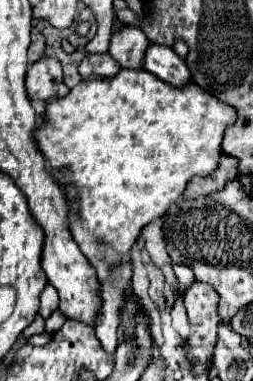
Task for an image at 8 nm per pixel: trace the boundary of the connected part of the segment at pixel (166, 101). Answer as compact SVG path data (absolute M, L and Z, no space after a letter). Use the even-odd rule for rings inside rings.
M121 70L113 78L87 78L71 92L47 106L45 122L37 130L37 144L43 152L53 178L67 186L67 200L71 208L69 228L75 234L75 242L87 254L89 262L97 270L101 280L101 322L95 326L95 336L107 354L115 356L119 338L119 310L125 300L125 292L131 284L131 266L129 266L129 248L137 240L141 228L151 220L163 216L167 208L181 198L189 180L193 176L211 176L217 170L221 160L221 142L223 134L237 120L237 110L195 82L187 82L177 88L161 78L153 76L147 70ZM67 166L69 174L61 176L59 168Z

